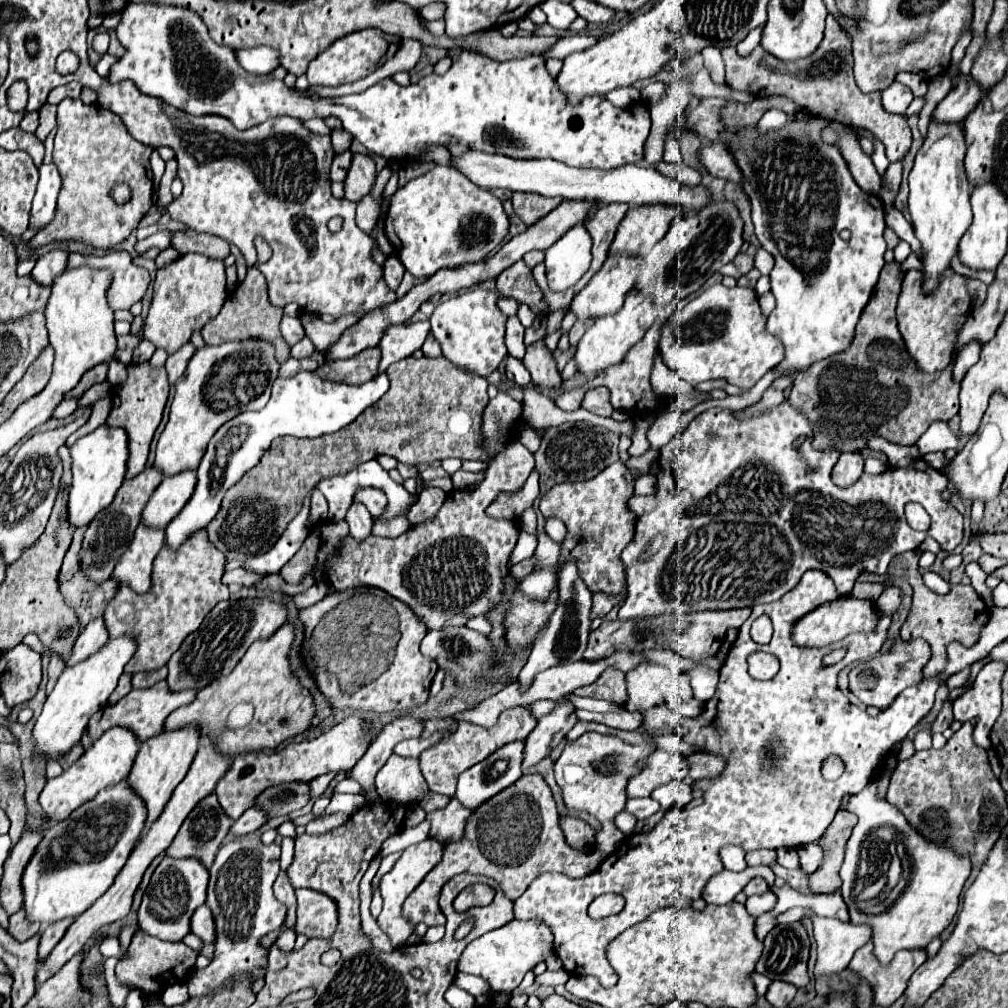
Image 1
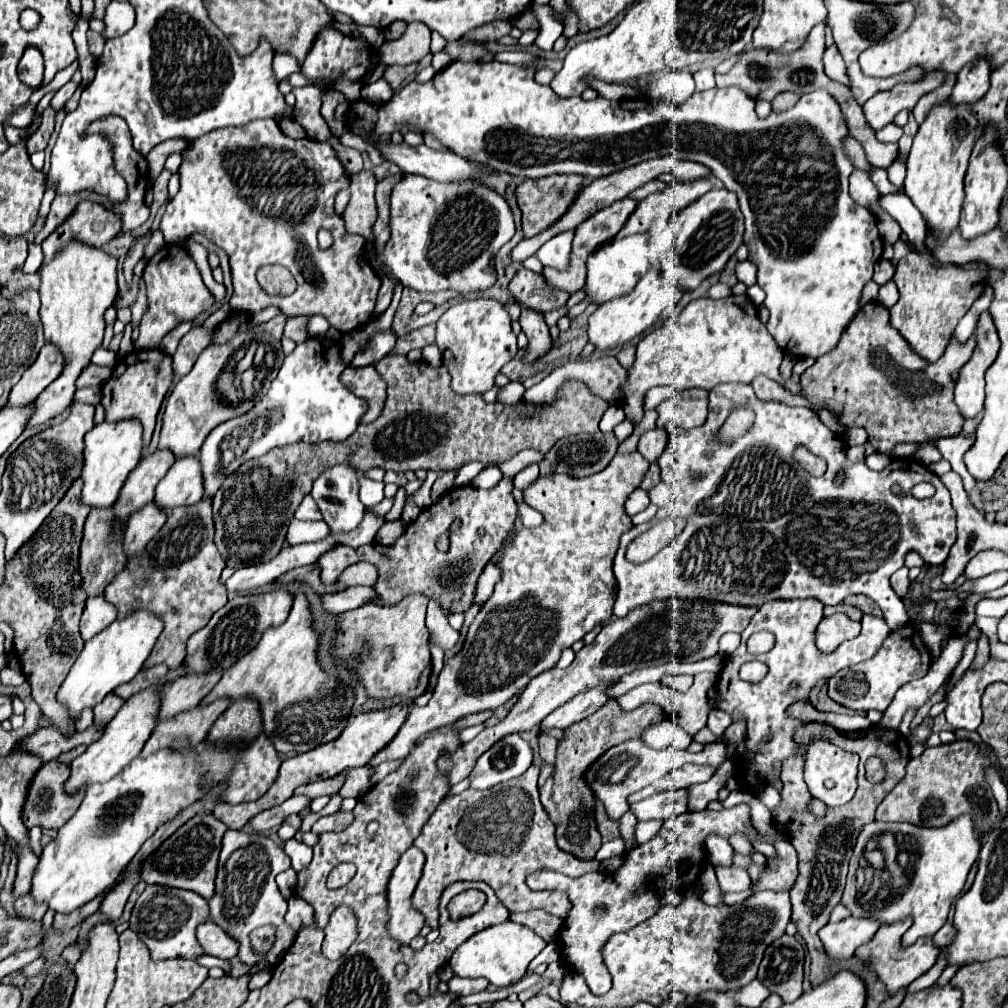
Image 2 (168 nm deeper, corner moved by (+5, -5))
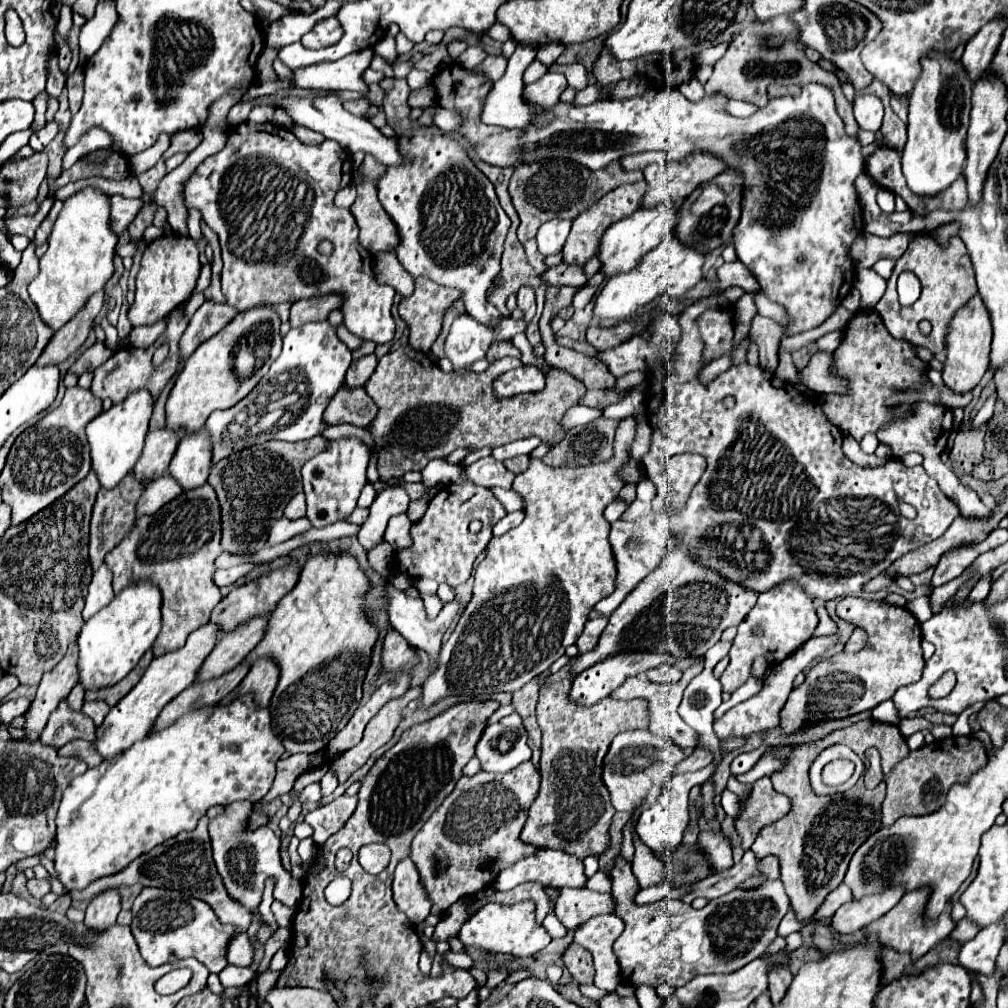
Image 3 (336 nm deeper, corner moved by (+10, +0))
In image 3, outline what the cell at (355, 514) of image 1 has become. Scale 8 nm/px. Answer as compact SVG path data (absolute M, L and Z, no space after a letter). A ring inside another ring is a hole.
M350 436L340 440L330 440L330 446L308 460L302 468L302 482L304 482L304 494L306 494L306 518L312 522L314 528L330 526L338 520L346 520L352 510L356 508L360 490L366 484L366 466L370 460L368 446Z

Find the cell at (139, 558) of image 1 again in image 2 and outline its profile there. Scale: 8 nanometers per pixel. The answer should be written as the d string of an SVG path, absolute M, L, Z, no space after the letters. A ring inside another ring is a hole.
M149 501L143 509L131 513L131 517L125 523L125 539L123 539L123 549L127 557L139 555L163 527L165 519L167 511L155 505L155 501Z

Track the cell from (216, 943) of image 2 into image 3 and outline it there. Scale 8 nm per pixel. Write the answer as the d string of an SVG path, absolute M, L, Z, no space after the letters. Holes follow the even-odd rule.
M240 930L236 936L230 938L230 942L226 944L226 958L230 964L234 966L250 966L254 956L254 950L250 946L248 934L244 930Z

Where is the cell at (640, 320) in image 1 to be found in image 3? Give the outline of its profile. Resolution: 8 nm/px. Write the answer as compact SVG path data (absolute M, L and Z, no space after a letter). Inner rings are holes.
M666 236L654 250L646 254L646 258L642 260L642 264L638 264L638 268L622 276L614 276L614 280L606 282L606 286L596 298L594 318L598 322L630 320L640 308L652 304L662 294L670 292L670 296L682 296L702 280L702 264L704 264L702 252L680 244L676 236Z

